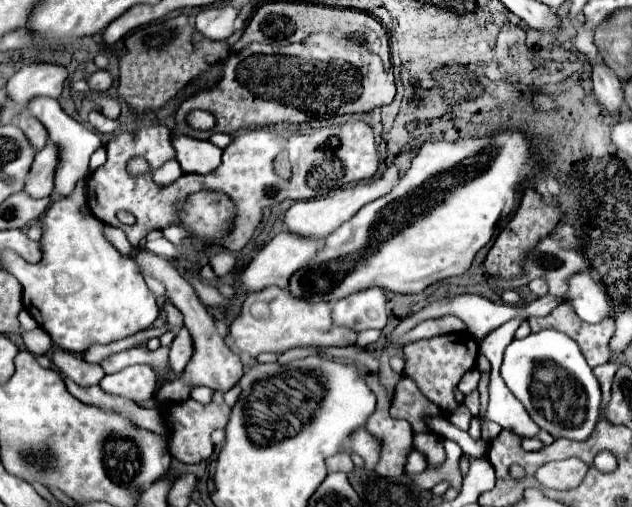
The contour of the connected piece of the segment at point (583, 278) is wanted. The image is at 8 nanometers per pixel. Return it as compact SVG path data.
M589 272L575 274L569 280L569 292L565 300L575 308L577 316L585 322L597 324L599 320L609 316L609 296L599 288L599 284L591 278Z

